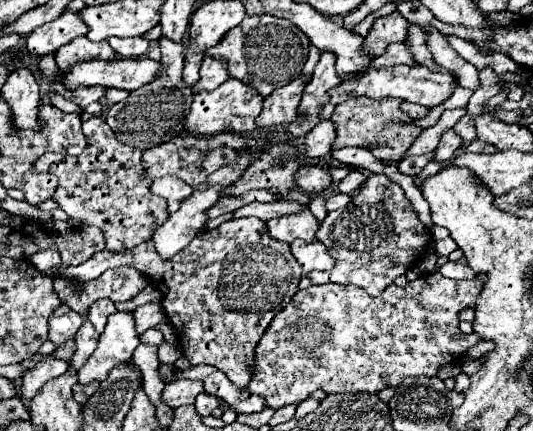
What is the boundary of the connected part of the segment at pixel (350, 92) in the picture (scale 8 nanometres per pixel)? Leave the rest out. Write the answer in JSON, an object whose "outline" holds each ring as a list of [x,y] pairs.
{"outline":[[[397,65],[397,67],[387,67],[387,69],[371,69],[371,73],[367,73],[367,77],[359,77],[359,81],[343,81],[339,83],[339,87],[331,89],[329,97],[333,105],[339,105],[351,97],[371,97],[371,99],[381,99],[381,97],[397,97],[409,103],[419,103],[423,107],[437,107],[443,105],[455,91],[457,85],[457,77],[453,71],[447,69],[439,69],[439,71],[431,71],[429,67],[423,65],[415,65],[415,67],[407,67],[407,65]]]}

